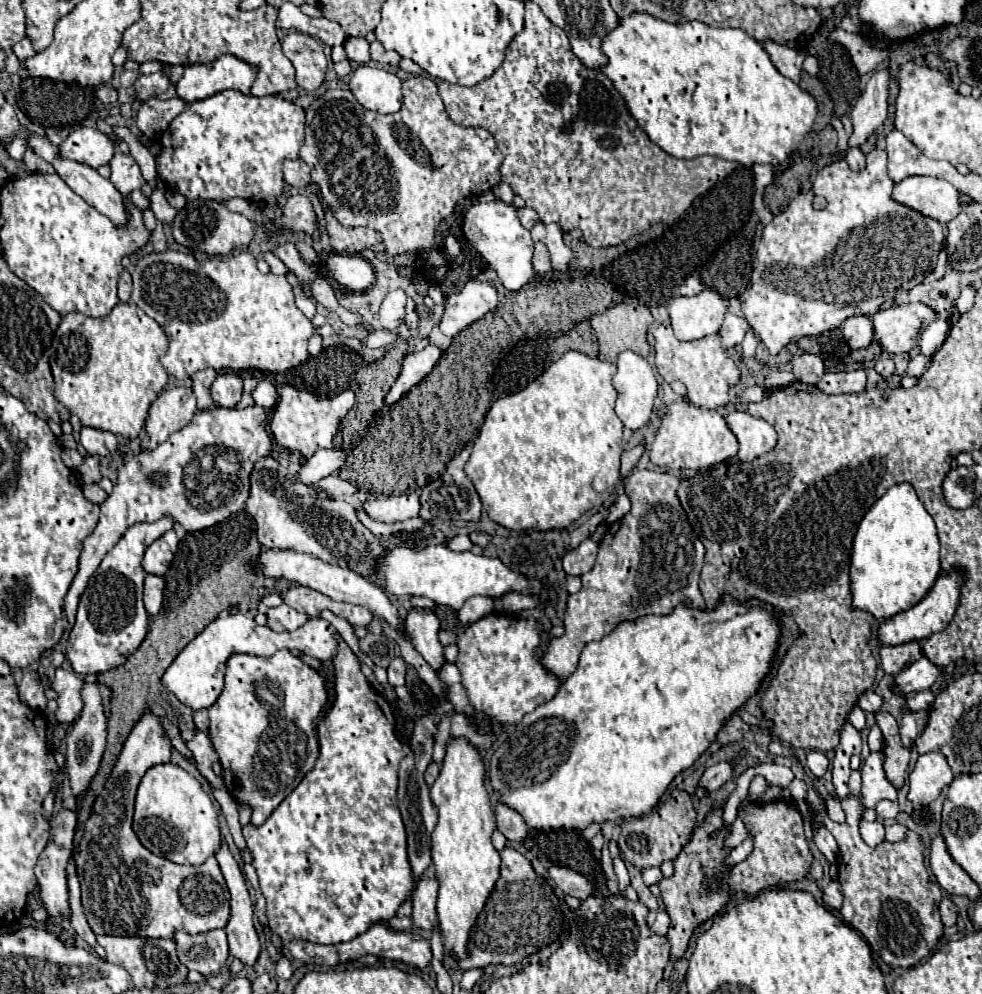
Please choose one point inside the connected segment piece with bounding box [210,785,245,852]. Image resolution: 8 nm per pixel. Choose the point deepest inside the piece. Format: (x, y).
(228, 804)

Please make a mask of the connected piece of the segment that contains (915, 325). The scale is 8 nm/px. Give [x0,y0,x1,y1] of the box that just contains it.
[871,302,935,354]

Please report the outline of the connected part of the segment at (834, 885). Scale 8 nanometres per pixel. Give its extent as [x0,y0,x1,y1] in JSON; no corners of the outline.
[825,881,843,910]

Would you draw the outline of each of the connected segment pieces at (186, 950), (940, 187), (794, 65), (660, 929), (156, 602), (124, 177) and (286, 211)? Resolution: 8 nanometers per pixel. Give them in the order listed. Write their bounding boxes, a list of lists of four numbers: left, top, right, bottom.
[[173,930,229,976],[893,176,961,224],[765,42,803,84],[653,910,669,936],[143,574,165,616],[109,150,143,194],[279,196,317,236]]

